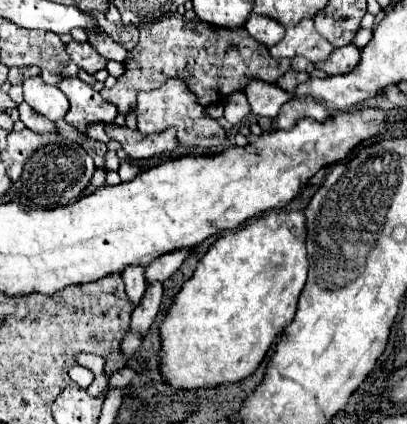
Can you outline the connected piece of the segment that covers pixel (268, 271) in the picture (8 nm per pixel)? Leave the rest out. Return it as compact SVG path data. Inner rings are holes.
M270 211L242 229L222 235L200 259L192 279L176 295L170 313L160 325L162 375L174 387L196 389L204 385L234 383L252 375L284 327L294 319L298 297L308 275L306 217L304 211Z

